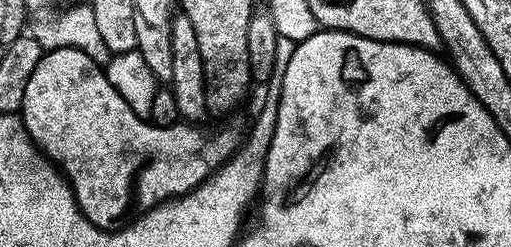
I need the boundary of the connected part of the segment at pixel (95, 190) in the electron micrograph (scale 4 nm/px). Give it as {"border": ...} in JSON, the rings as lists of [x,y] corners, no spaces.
{"border":[[[71,46],[43,53],[36,72],[28,79],[28,88],[24,88],[20,117],[34,145],[70,183],[82,215],[101,230],[117,230],[158,203],[194,190],[209,174],[219,170],[240,145],[240,134],[238,138],[234,130],[201,130],[201,125],[186,120],[173,126],[155,126],[141,118],[108,82],[105,69],[84,51]]]}

